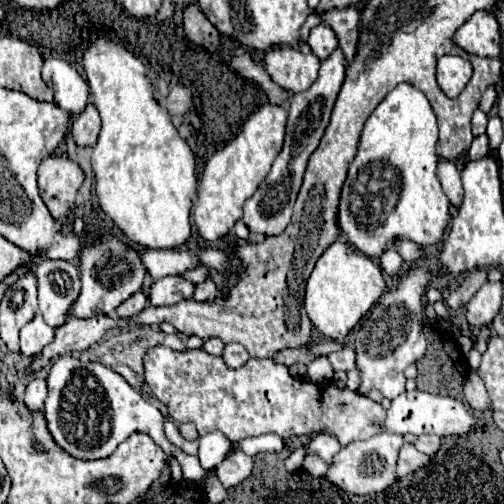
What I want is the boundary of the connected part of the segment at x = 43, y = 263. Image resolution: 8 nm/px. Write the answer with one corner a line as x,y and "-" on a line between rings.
43,256
33,268
39,288
39,310
45,322
53,328
59,328
59,324
67,322
71,306
81,292
79,270
67,266
69,264
63,260
51,260

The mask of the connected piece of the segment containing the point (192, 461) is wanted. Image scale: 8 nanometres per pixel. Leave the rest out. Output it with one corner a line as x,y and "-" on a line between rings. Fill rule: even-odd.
67,354
57,358
51,366
47,374
47,388
49,396
45,400
45,418
49,432
53,434
55,442
71,456
83,460
107,458
133,432
145,432
167,454
173,454
179,460
183,478
187,482
201,482
205,478
205,470
201,468
199,458
185,454
165,438
161,412
111,368
99,362
81,362
79,358

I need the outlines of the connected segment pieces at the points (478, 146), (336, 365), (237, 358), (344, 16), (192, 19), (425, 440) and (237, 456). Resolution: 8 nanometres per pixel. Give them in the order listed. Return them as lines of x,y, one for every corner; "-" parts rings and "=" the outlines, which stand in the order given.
477,136
469,148
469,160
479,160
485,158
489,154
489,146
487,146
487,136
=
345,346
345,348
337,350
337,352
331,352
327,358
329,358
333,370
345,370
345,372
349,372
349,370
355,368
355,352
349,346
=
227,344
223,350
223,360
229,368
241,368
249,360
249,354
241,344
=
353,6
333,8
329,12
323,12
321,18
337,34
339,46
345,52
345,60
347,64
351,64
357,52
357,42
359,42
359,12
=
187,6
183,10
183,24
185,24
185,36
207,48
207,50
219,50
221,48
221,36
215,30
215,26
203,16
203,12
197,6
=
425,434
425,436
419,436
413,444
419,452
427,454
427,456
433,456
437,450
439,450
439,436
435,434
=
233,450
215,468
215,472
225,488
233,488
233,486
241,484
251,474
251,468
253,468
253,458
247,456
243,450

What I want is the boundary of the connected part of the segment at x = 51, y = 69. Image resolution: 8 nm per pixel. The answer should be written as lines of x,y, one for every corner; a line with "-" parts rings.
47,58
43,64
43,80
55,94
55,104
69,112
71,116
79,116
89,102
89,86
81,78
81,74
61,58

